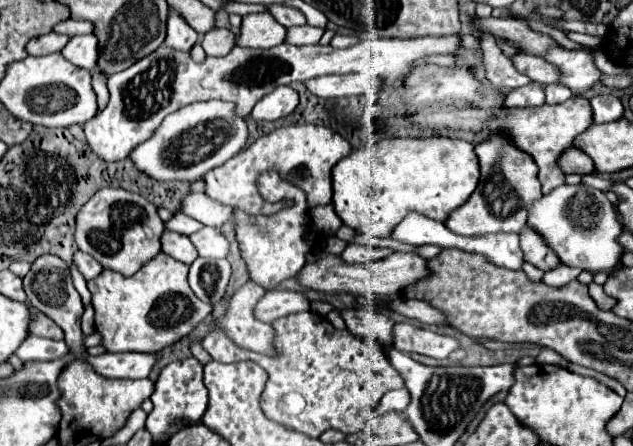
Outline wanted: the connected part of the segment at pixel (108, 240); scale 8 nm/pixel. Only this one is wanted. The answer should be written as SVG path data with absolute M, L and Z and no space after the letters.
M105 187L95 193L77 215L77 245L81 251L95 257L105 269L119 271L129 277L137 273L145 263L149 263L157 253L161 253L161 235L165 223L157 215L157 207L145 197Z

